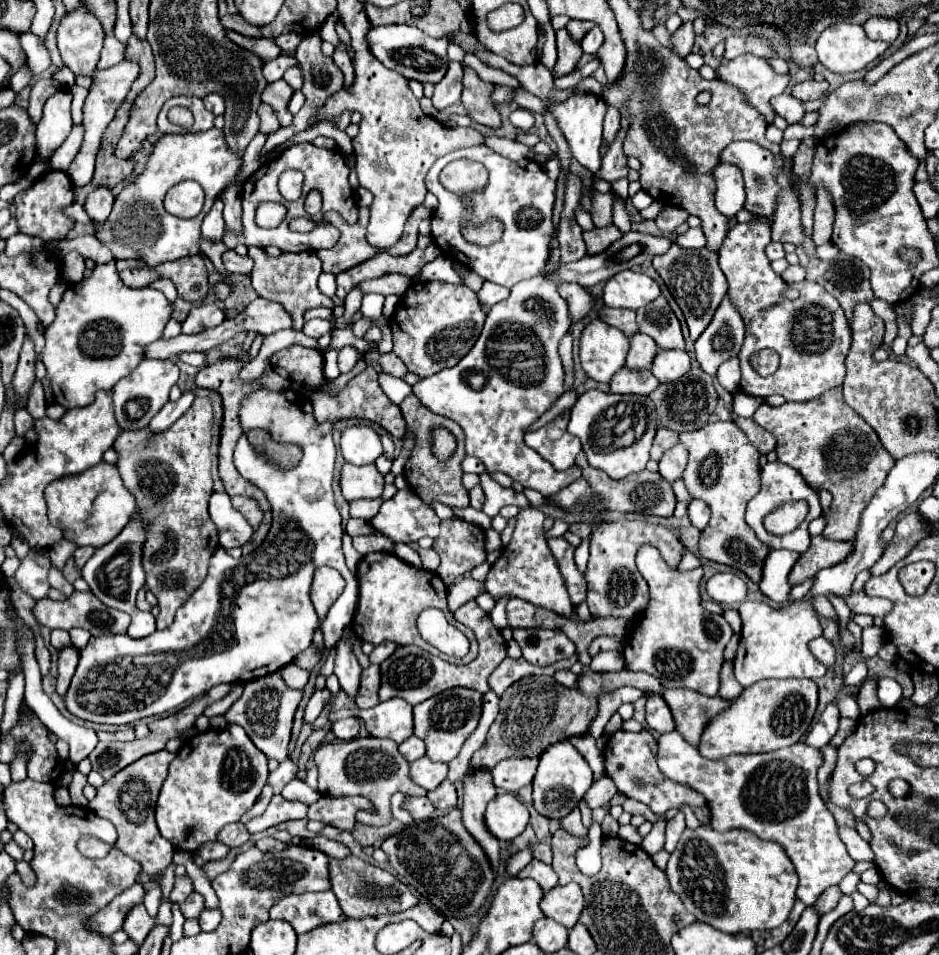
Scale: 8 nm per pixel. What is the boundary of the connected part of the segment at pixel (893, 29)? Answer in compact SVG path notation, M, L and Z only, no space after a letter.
M871 17L863 23L863 29L869 39L881 39L887 43L893 43L899 35L899 23L895 19L881 19L881 17Z

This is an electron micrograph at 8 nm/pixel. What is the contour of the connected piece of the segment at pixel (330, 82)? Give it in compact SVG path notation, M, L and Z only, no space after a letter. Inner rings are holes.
M311 31L311 33L307 33L307 35L303 37L301 45L299 45L297 51L295 51L295 57L297 57L297 61L299 61L299 67L301 67L303 79L305 79L305 81L303 81L303 87L301 87L301 91L303 91L303 95L305 95L305 105L303 105L301 111L293 117L293 121L291 121L289 127L281 127L281 129L277 129L275 133L271 133L271 135L267 137L265 149L263 149L263 153L261 153L261 161L263 161L263 163L267 161L267 155L269 155L269 151L271 151L273 147L277 147L279 143L283 143L283 141L287 141L289 137L293 137L293 131L299 133L299 131L309 129L309 127L317 121L317 111L325 105L325 101L327 101L333 93L337 93L337 91L343 87L343 73L341 73L341 69L335 65L333 57L321 53L321 37L319 37L317 31Z

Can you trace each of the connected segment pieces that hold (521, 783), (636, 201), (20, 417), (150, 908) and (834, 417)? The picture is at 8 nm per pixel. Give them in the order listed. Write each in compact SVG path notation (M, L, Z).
M529 757L499 761L491 771L493 785L499 791L517 793L521 787L525 787L533 781L533 775L537 771L537 763L539 763L539 759L529 759Z
M639 191L639 193L631 195L629 199L631 199L631 203L633 203L633 207L635 207L637 211L643 211L645 207L649 207L649 205L655 201L653 197L649 197L649 195L647 195L647 191Z
M25 409L17 411L15 413L15 433L17 433L17 437L23 437L27 433L27 429L31 429L31 427L33 427L33 417Z
M157 751L157 753L145 755L143 759L137 759L133 765L121 769L113 779L109 779L97 789L99 805L97 805L97 797L89 801L89 809L93 813L97 813L99 817L108 819L115 825L119 837L113 845L119 851L133 857L137 863L141 863L141 869L151 877L147 883L143 883L143 889L145 889L143 905L151 917L157 917L157 909L163 901L163 891L157 877L171 865L171 857L175 853L173 845L167 839L161 839L161 833L157 831L157 825L155 825L157 797L167 777L167 767L173 759L175 759L175 753L169 753L169 751Z
M842 386L805 403L785 403L781 407L761 403L753 421L775 435L779 461L795 467L811 489L825 489L831 493L833 501L829 513L823 513L827 521L823 537L837 541L853 539L859 529L863 509L875 491L883 487L895 459L885 451L869 423L845 405Z

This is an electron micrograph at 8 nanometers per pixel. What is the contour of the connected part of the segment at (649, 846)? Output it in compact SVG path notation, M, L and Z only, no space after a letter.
M659 819L651 831L649 837L643 839L643 849L649 853L649 855L655 855L657 849L661 849L665 843L665 819Z

